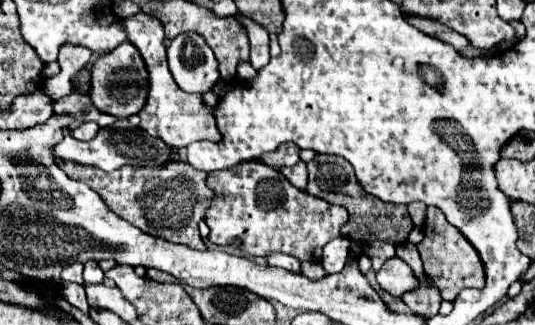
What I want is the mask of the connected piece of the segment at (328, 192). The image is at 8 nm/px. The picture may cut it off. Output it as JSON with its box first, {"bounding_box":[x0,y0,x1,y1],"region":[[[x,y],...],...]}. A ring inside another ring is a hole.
{"bounding_box":[306,155,410,245],"region":[[[316,155],[310,163],[308,163],[308,187],[306,193],[326,199],[328,203],[334,205],[342,205],[348,209],[350,219],[346,225],[342,225],[342,235],[352,239],[352,241],[360,241],[360,245],[372,243],[372,241],[386,241],[386,243],[394,243],[400,245],[408,239],[408,229],[410,229],[410,217],[404,215],[396,215],[396,207],[390,203],[380,201],[378,197],[372,197],[368,193],[364,193],[364,189],[360,189],[360,183],[356,181],[354,169],[352,165],[336,155]],[[386,215],[386,217],[384,217]]]}

